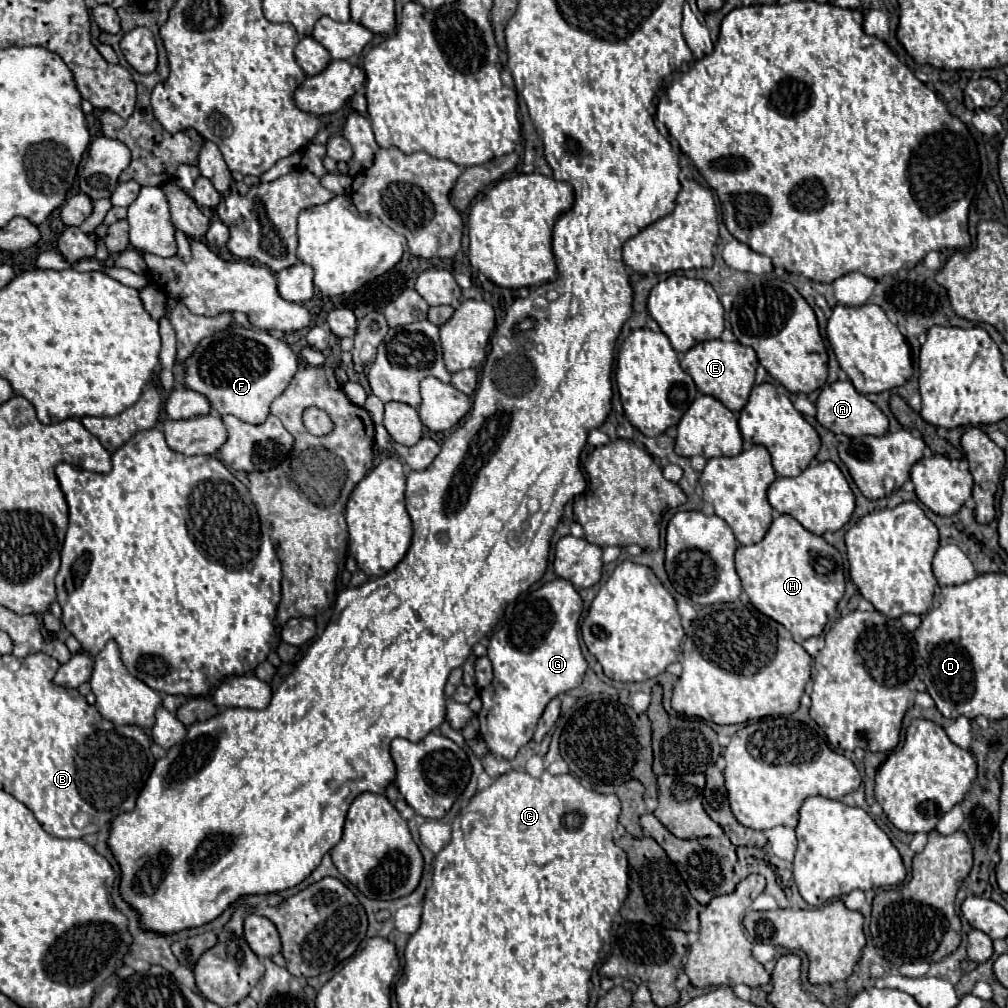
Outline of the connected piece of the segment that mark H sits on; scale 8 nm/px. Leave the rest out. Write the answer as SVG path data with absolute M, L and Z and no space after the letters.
M787 514L773 520L761 542L741 546L735 552L735 568L751 604L799 638L819 636L845 594L843 558L839 550L821 536L805 530Z

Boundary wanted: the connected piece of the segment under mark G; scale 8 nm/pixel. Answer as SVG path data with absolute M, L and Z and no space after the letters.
M555 578L543 584L541 588L523 594L523 598L517 600L517 604L511 608L511 614L505 618L503 626L491 636L487 656L493 662L495 678L491 686L481 690L479 694L483 700L483 708L479 712L479 722L481 722L479 734L487 742L491 754L501 756L505 760L513 760L517 750L533 738L537 720L543 714L549 700L581 684L583 674L587 670L587 660L581 654L579 632L577 632L581 610L583 610L583 600L575 590L575 586L565 578Z

